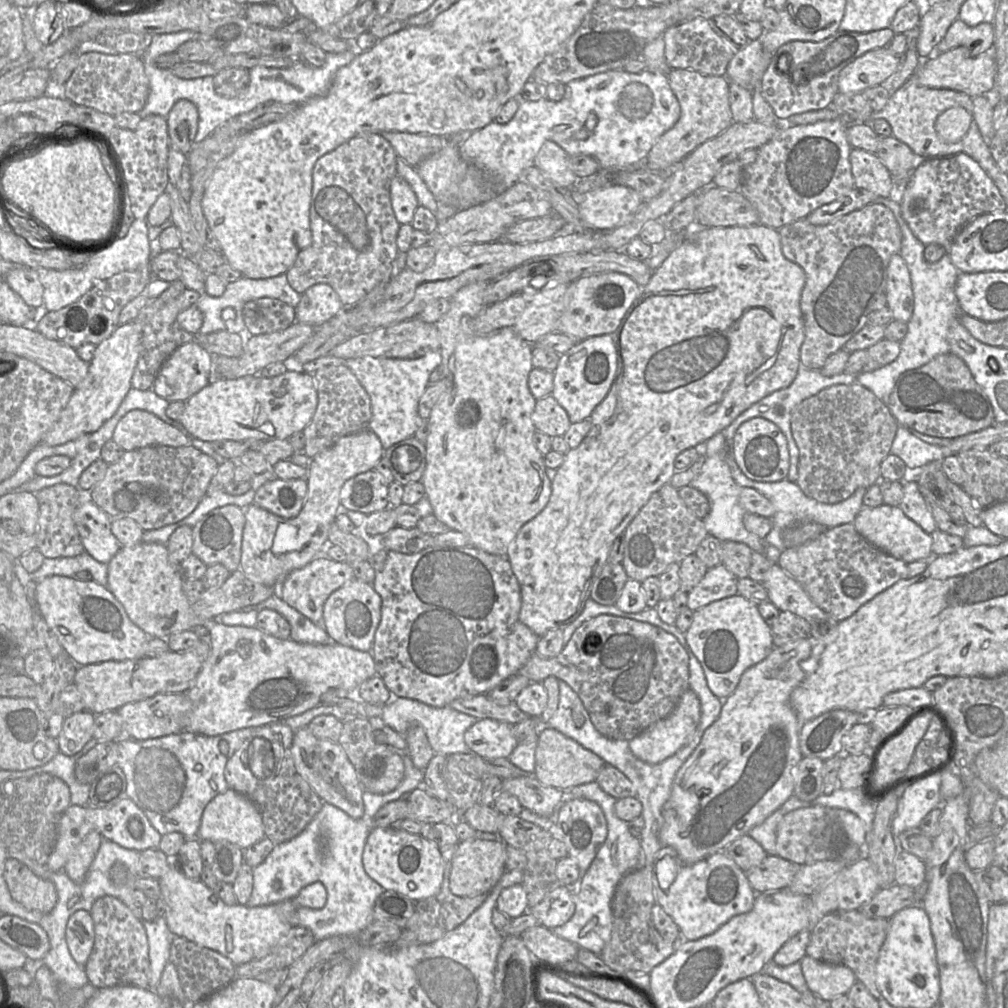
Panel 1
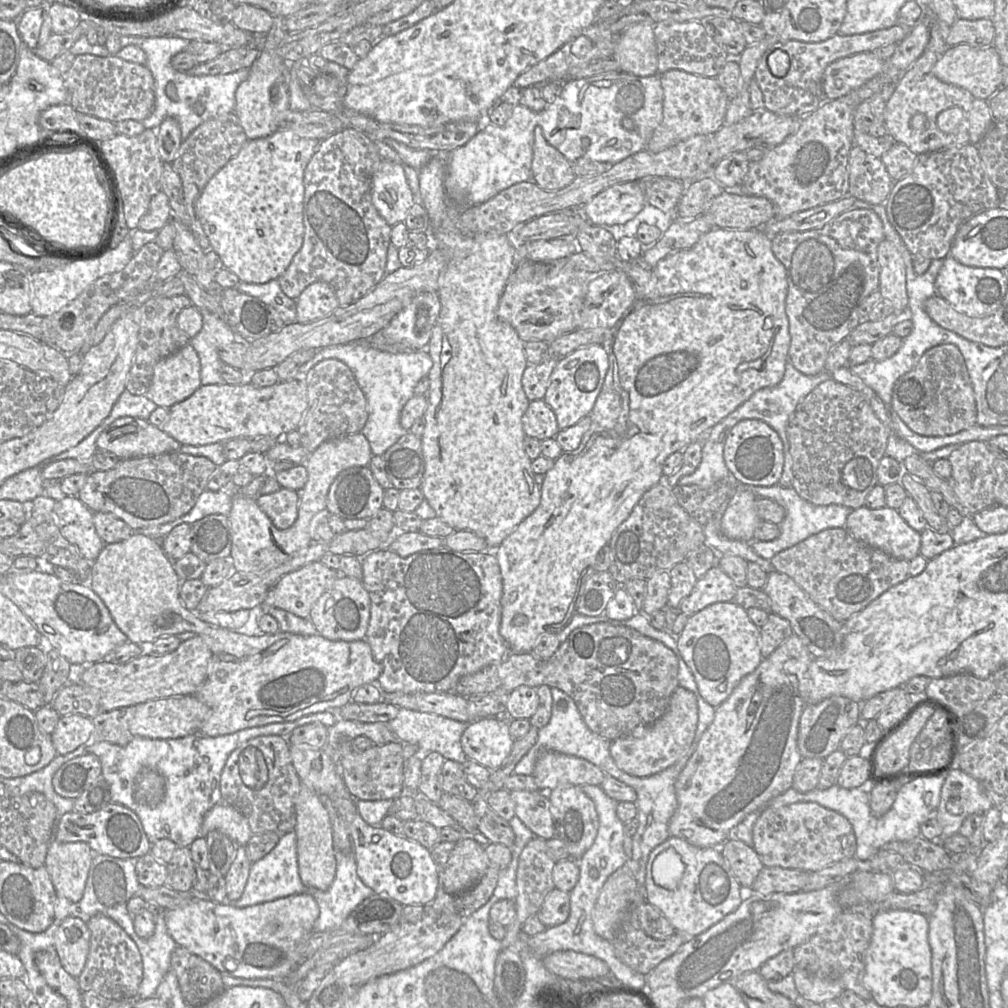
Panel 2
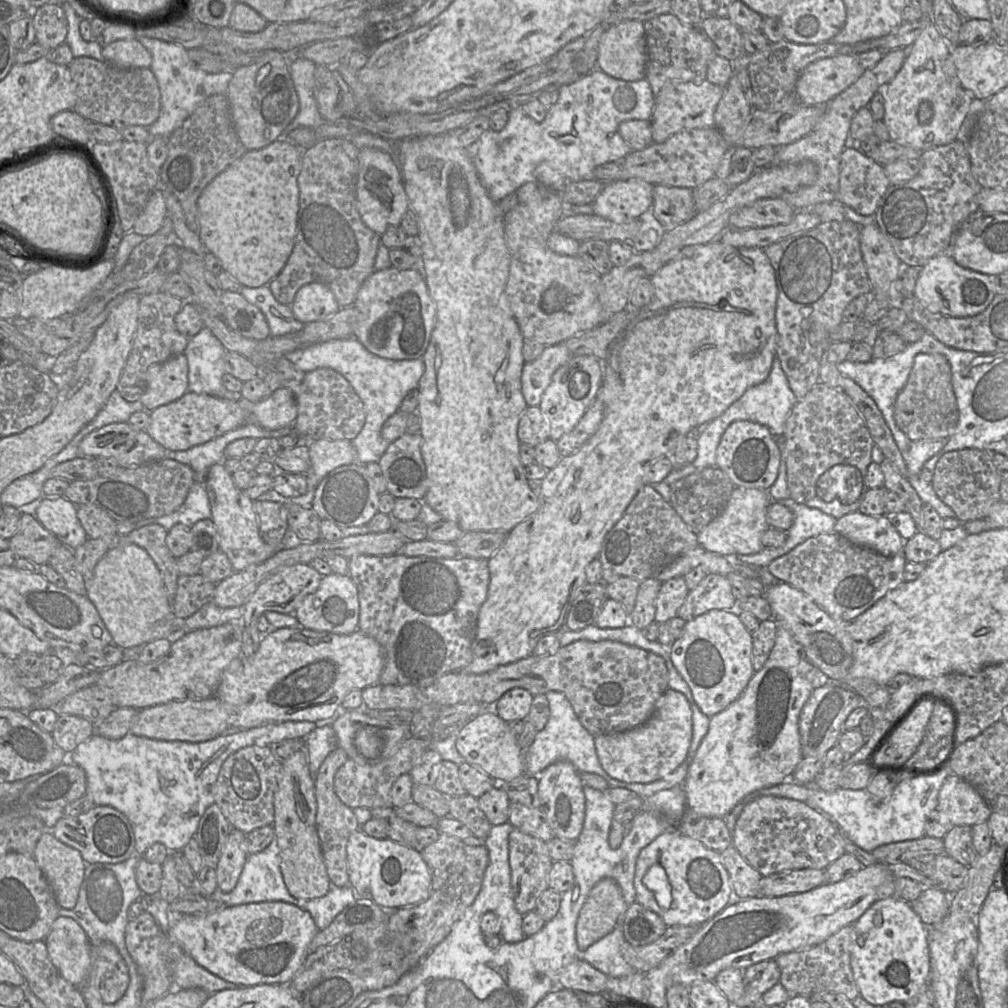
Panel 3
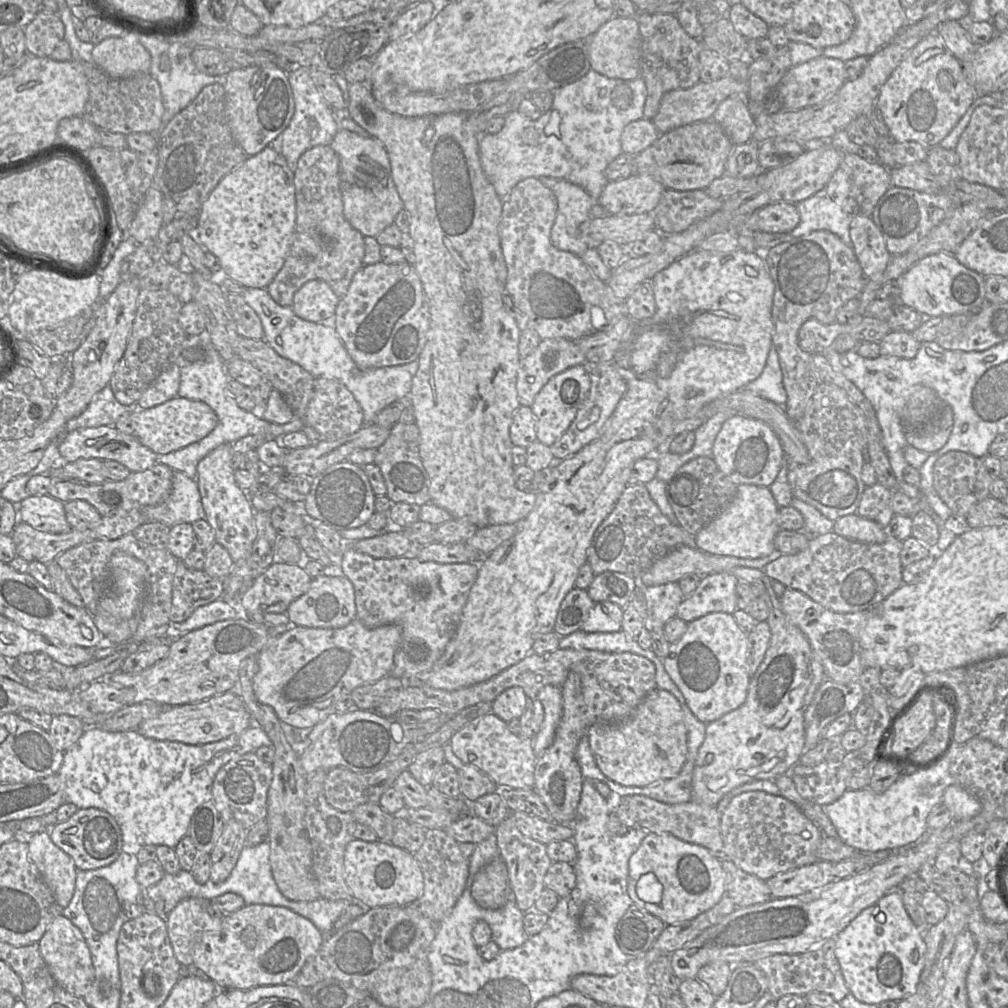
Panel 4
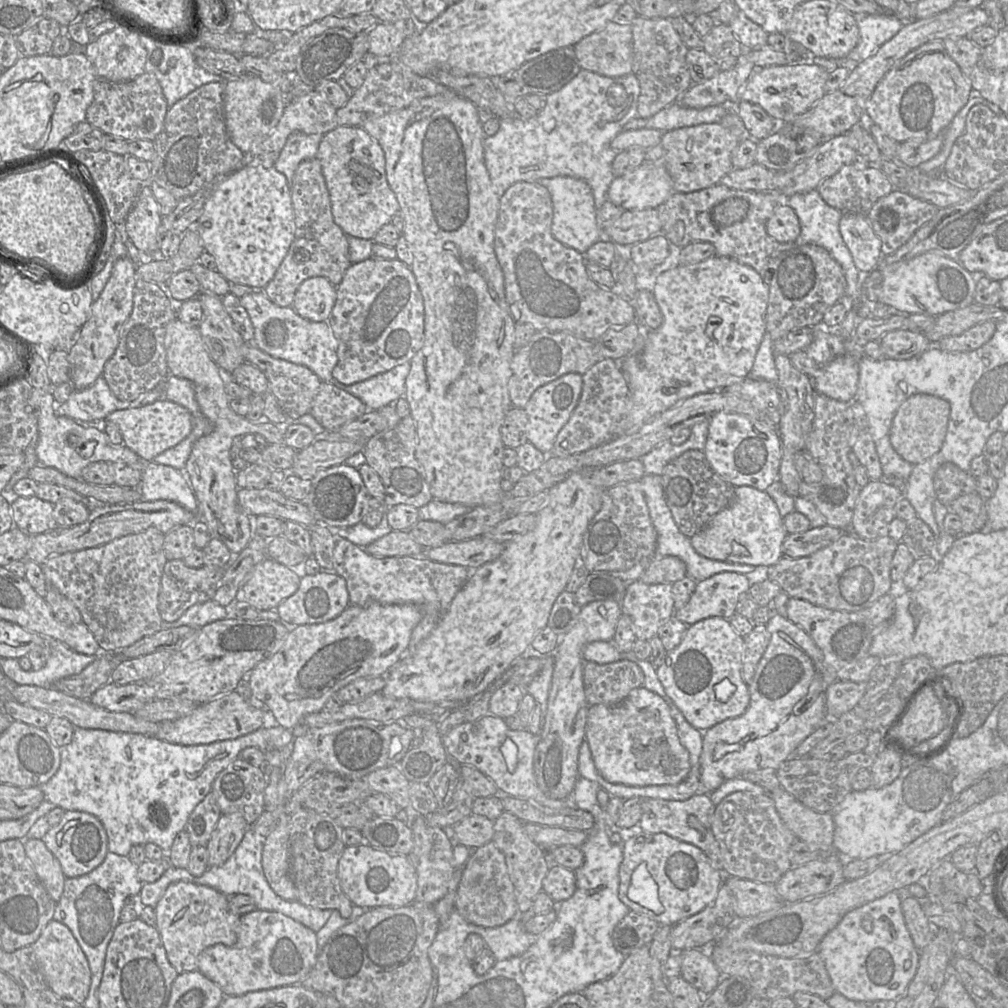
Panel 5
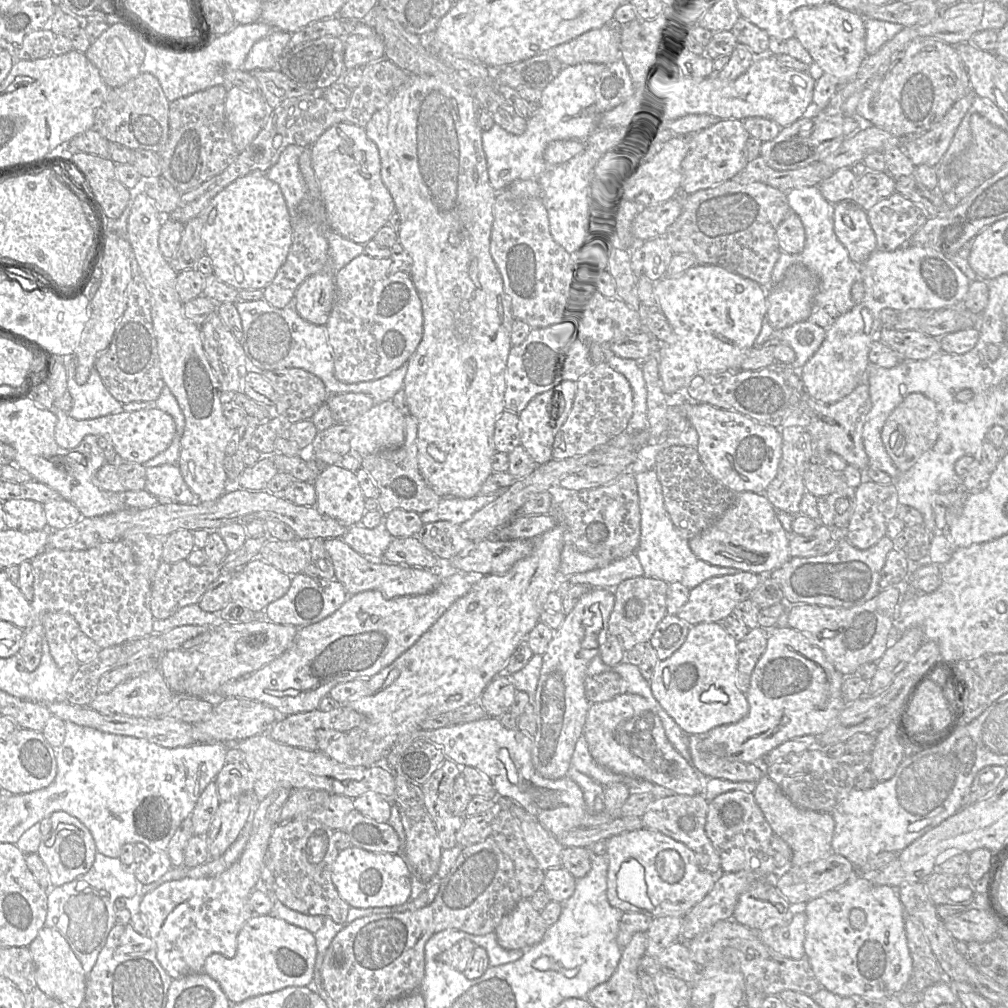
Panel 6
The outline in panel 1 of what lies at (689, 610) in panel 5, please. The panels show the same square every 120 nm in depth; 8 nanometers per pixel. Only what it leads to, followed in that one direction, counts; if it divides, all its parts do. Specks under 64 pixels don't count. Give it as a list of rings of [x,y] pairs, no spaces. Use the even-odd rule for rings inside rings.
[[[722,564],[710,568],[688,593],[687,607],[694,612],[711,602],[735,596],[737,584],[738,578]]]

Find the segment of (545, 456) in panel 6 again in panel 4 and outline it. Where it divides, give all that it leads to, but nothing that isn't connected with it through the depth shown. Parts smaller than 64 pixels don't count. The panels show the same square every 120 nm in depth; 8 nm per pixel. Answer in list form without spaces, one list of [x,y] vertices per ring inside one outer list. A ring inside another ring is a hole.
[[[573,366],[552,377],[540,390],[530,406],[536,419],[537,441],[551,447],[566,432],[587,396],[591,385],[589,366]]]

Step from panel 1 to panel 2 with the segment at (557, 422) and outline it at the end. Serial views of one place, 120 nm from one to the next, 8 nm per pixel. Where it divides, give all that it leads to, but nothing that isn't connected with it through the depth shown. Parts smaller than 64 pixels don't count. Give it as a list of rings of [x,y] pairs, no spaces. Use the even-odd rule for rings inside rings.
[[[543,399],[530,401],[522,423],[525,435],[539,441],[554,438],[561,431],[553,410]]]

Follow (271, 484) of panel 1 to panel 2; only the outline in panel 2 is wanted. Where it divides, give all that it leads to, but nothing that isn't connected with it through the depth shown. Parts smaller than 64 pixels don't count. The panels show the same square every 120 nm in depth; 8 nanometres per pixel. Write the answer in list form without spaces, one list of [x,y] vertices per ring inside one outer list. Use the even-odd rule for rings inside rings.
[[[280,488],[278,491],[260,496],[256,500],[260,509],[279,530],[290,528],[298,516],[298,492]]]

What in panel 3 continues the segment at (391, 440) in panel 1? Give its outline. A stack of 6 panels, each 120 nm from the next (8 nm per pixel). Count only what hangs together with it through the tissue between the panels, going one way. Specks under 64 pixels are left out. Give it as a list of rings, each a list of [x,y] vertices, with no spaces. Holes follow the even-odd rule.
[[[355,337],[312,344],[288,352],[284,357],[306,373],[317,368],[331,368],[342,374],[351,384],[365,409],[365,423],[359,434],[351,441],[357,452],[356,463],[364,465],[378,462],[386,451],[390,442],[382,438],[382,427],[386,420],[399,410],[406,394],[418,387],[425,370],[422,358],[411,360],[382,358],[369,352]]]

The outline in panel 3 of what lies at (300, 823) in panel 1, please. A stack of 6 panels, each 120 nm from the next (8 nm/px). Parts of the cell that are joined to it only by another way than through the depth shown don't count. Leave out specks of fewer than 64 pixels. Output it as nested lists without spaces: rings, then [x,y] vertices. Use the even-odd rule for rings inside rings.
[[[248,746],[231,754],[222,764],[215,783],[215,802],[224,817],[234,829],[248,834],[263,827],[272,826],[274,821],[274,794],[281,777],[282,762],[271,752],[269,747]]]

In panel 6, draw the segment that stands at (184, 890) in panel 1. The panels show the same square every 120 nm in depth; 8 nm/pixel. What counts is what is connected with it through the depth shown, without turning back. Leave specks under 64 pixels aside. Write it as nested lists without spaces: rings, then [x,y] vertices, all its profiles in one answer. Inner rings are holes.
[[[253,915],[238,933],[235,956],[227,958],[219,953],[213,953],[206,958],[203,972],[218,982],[231,1004],[237,1004],[248,998],[273,993],[287,987],[309,986],[314,977],[316,954],[315,938],[308,930],[272,915]]]

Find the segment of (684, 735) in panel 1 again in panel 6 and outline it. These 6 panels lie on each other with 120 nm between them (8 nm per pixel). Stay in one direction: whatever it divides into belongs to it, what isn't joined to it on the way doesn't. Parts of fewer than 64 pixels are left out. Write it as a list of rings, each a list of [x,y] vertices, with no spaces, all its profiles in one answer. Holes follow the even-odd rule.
[[[626,692],[611,700],[591,704],[583,734],[596,762],[616,774],[656,783],[678,795],[703,794],[706,778],[673,747],[661,719],[644,697]]]

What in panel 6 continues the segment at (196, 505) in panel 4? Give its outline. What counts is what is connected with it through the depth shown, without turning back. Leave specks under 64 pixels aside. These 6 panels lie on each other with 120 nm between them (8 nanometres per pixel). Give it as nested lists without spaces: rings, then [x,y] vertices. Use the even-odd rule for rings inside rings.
[[[163,464],[146,468],[145,490],[158,499],[159,503],[194,504],[199,503],[185,483],[177,464]]]

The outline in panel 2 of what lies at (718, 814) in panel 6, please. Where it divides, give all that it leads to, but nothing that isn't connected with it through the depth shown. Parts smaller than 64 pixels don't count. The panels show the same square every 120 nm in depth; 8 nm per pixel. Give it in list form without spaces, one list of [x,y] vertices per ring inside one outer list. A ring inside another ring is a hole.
[[[796,802],[767,808],[753,826],[753,849],[765,867],[819,871],[831,864],[854,857],[856,837],[849,820],[815,802]]]

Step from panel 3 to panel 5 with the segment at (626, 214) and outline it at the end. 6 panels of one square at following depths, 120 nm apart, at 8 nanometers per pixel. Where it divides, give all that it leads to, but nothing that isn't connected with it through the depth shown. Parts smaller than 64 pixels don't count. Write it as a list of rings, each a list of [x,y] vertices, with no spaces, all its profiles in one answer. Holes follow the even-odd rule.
[[[644,162],[633,171],[615,177],[608,200],[624,211],[656,209],[673,193],[673,180],[661,164]]]

